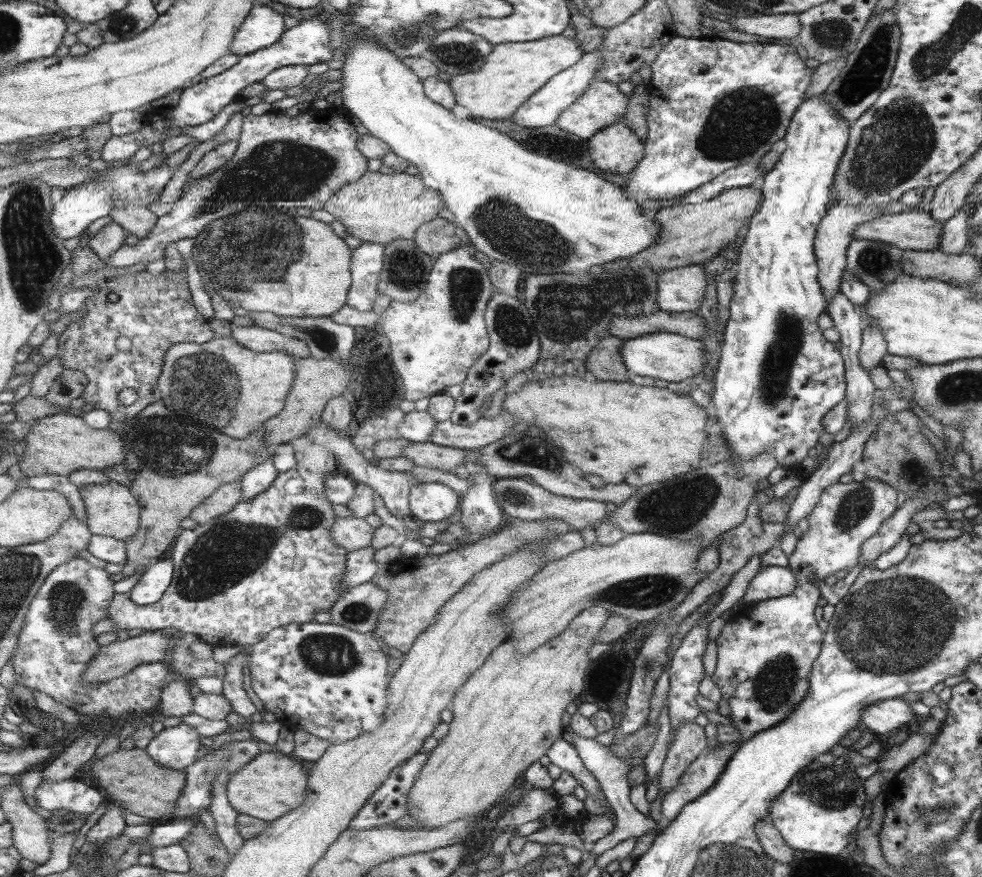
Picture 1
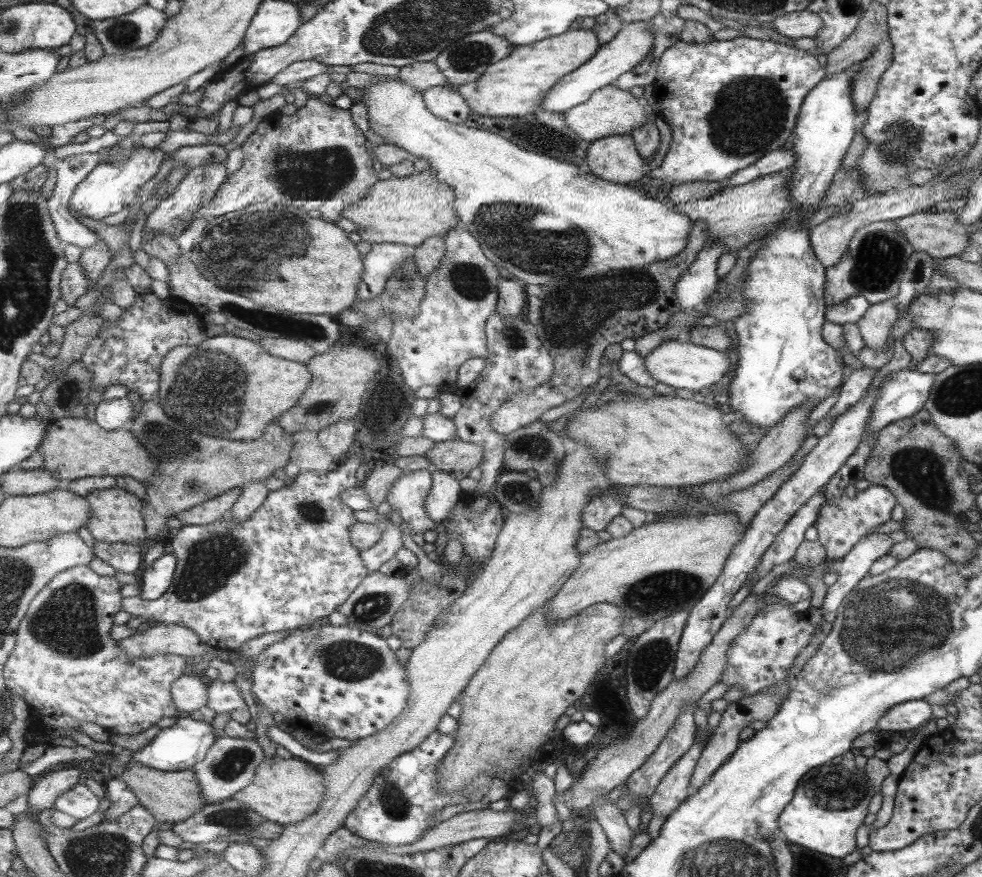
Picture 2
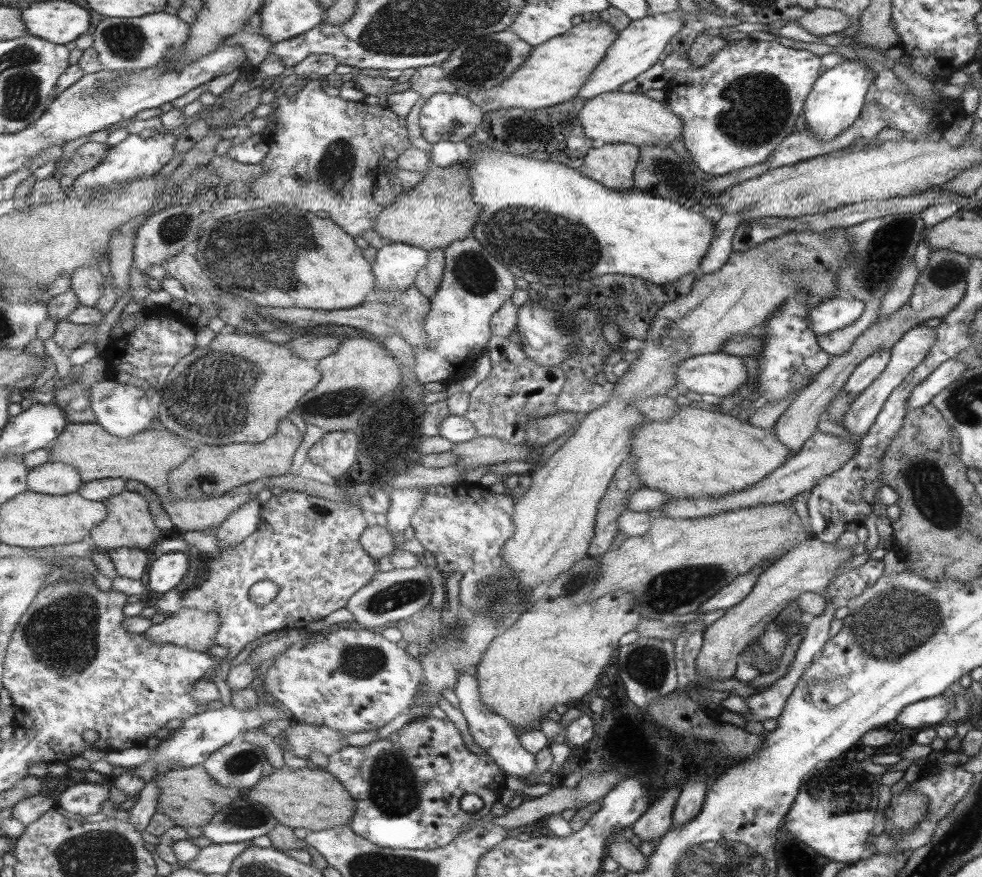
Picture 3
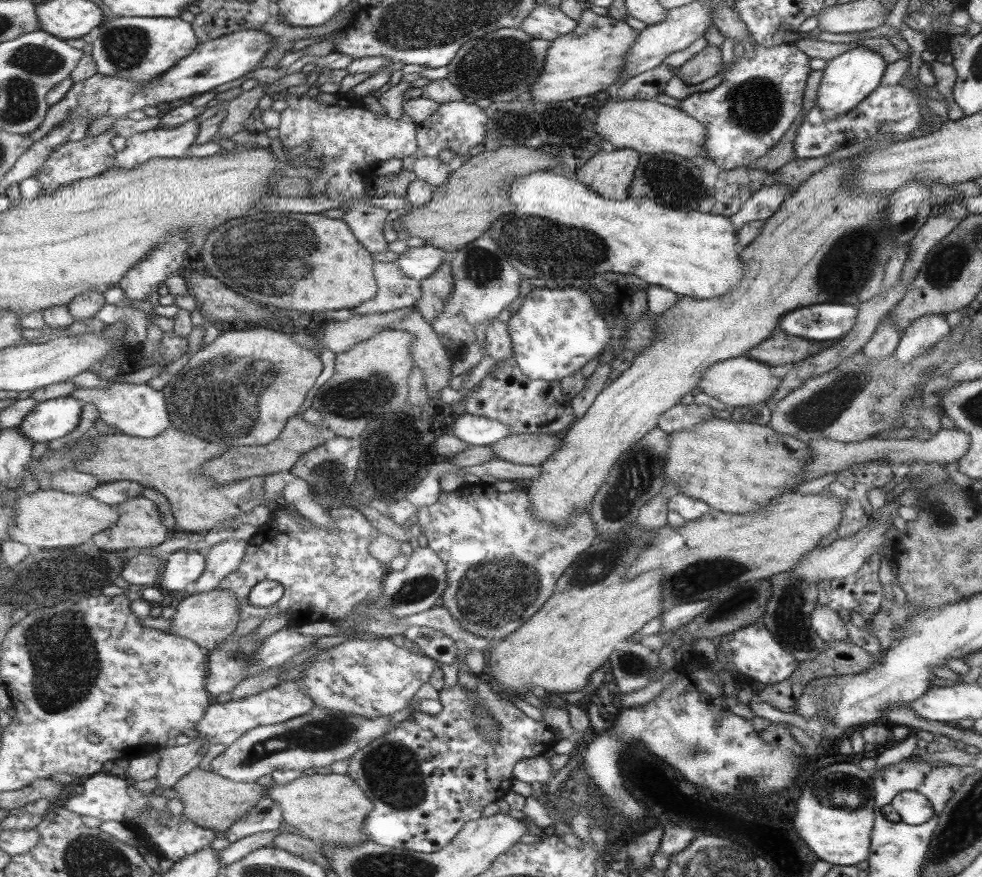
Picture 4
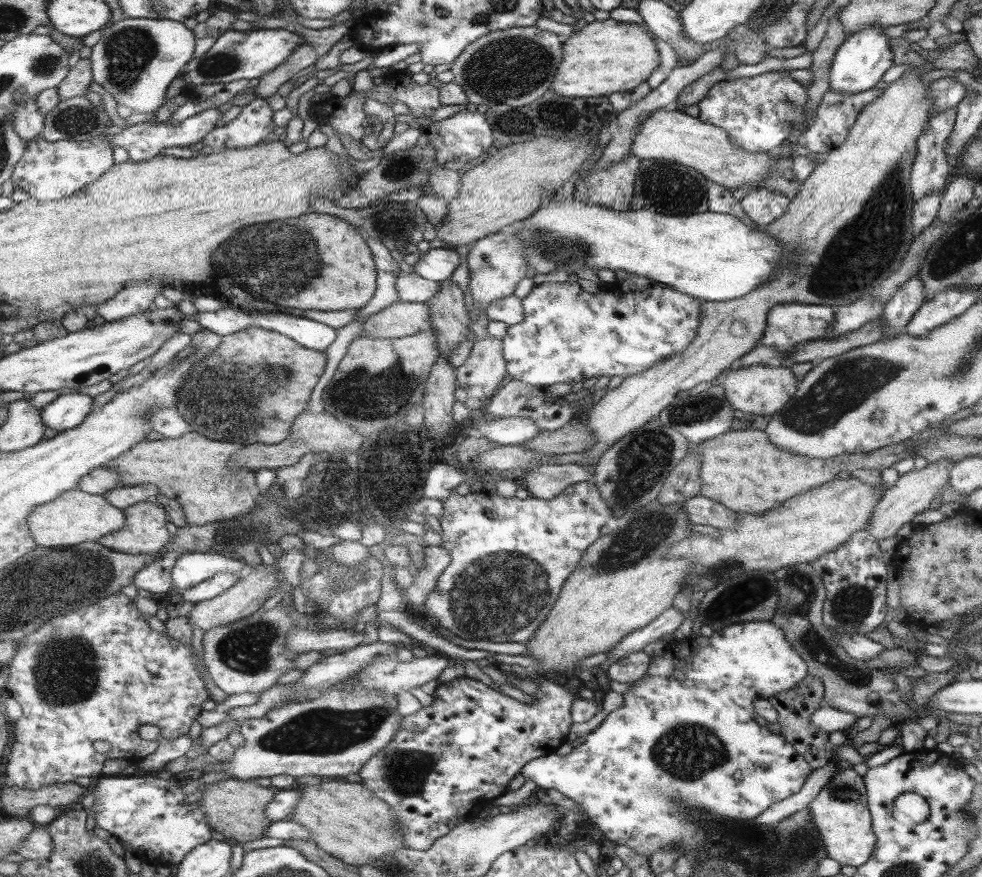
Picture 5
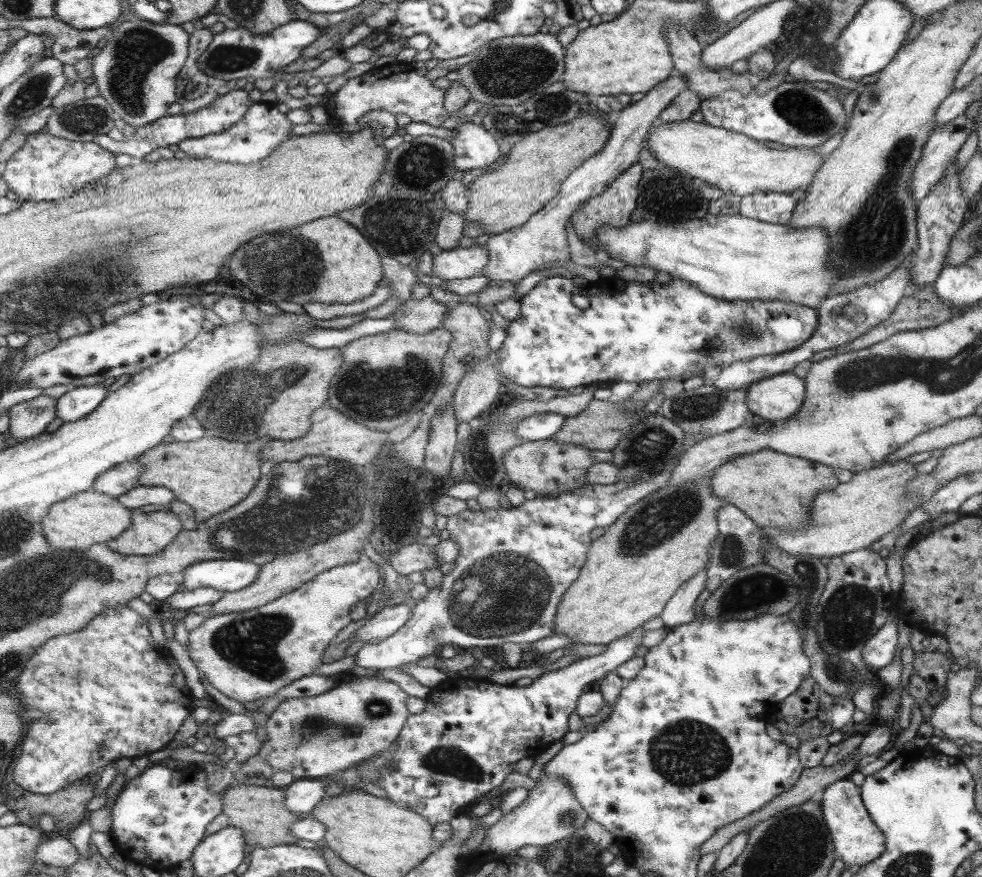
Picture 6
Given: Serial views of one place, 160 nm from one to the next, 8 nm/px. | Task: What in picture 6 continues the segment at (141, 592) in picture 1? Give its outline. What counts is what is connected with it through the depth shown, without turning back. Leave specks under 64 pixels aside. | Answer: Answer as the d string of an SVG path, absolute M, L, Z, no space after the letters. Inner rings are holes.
M204 559L190 566L181 576L189 590L209 587L225 593L237 592L255 584L262 566L245 559Z

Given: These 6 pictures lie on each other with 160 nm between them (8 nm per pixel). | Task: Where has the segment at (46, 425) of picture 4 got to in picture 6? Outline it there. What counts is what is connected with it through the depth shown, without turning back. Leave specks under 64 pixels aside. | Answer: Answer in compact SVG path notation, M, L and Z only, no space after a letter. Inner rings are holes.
M102 384L76 387L59 398L57 416L64 423L88 417L100 408L109 393Z

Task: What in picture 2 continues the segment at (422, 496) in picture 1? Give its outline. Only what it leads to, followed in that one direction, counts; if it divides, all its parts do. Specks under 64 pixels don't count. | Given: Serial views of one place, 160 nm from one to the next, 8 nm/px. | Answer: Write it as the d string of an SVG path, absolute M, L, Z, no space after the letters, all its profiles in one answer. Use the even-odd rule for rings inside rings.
M437 468L432 473L433 491L429 495L426 509L433 520L441 522L448 518L450 510L461 500L464 491L461 490L461 482L453 478L452 474Z

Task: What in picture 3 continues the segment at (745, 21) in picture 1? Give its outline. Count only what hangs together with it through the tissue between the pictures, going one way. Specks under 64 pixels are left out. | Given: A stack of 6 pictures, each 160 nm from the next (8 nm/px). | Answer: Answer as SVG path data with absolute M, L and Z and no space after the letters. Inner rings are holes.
M816 7L805 13L796 23L813 36L839 33L850 25L850 20L839 10Z

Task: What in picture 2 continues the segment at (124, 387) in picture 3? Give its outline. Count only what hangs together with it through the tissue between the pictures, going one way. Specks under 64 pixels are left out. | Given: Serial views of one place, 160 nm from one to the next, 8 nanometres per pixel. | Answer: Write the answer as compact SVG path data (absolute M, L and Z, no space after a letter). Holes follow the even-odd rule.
M129 396L101 401L95 410L95 418L105 430L113 432L120 428L130 427L133 420L141 413L135 411L135 404Z

